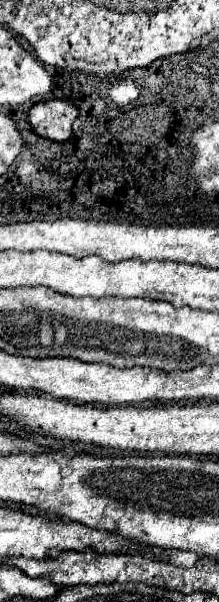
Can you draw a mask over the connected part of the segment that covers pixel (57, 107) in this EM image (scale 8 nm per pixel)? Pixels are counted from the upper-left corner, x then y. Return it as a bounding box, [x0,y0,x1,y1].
[29,99,79,141]

